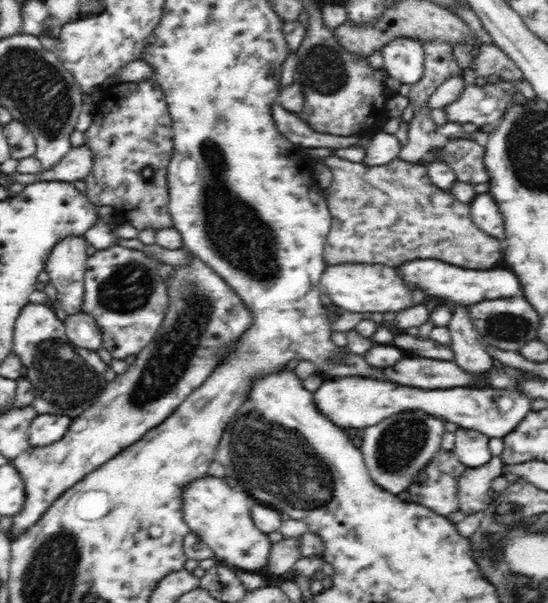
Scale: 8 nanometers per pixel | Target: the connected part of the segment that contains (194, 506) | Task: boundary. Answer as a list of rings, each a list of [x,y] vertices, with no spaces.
[[[207,475],[188,484],[182,492],[182,505],[184,521],[190,530],[195,533],[205,544],[213,549],[214,558],[227,566],[236,567],[250,572],[263,573],[269,560],[272,543],[269,542],[267,534],[261,532],[251,517],[251,496],[245,496],[243,492],[235,492],[225,480],[213,478]]]

